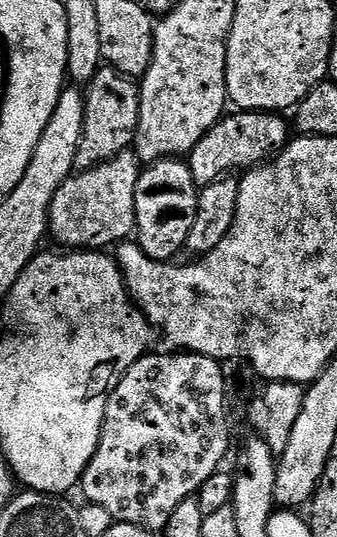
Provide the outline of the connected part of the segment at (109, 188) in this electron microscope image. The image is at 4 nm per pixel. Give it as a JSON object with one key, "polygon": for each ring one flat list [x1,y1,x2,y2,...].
{"polygon":[[126,150,111,160,68,176,63,182,63,186,59,186,59,190,55,190,55,198,49,207,48,231,61,243,58,245,69,250,89,250,92,248,101,250,109,246,105,244,113,246,118,242,128,241,137,231,135,186,139,182,142,171,143,164,142,161,138,160,136,151]]}

